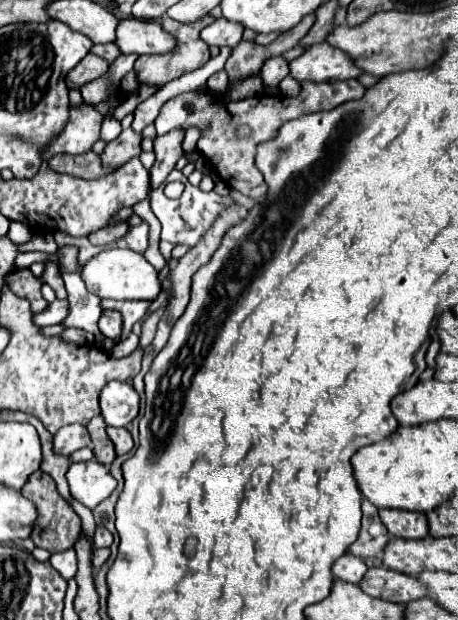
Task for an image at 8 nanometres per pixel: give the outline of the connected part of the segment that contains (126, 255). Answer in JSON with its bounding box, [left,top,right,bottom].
[80,249,160,299]

